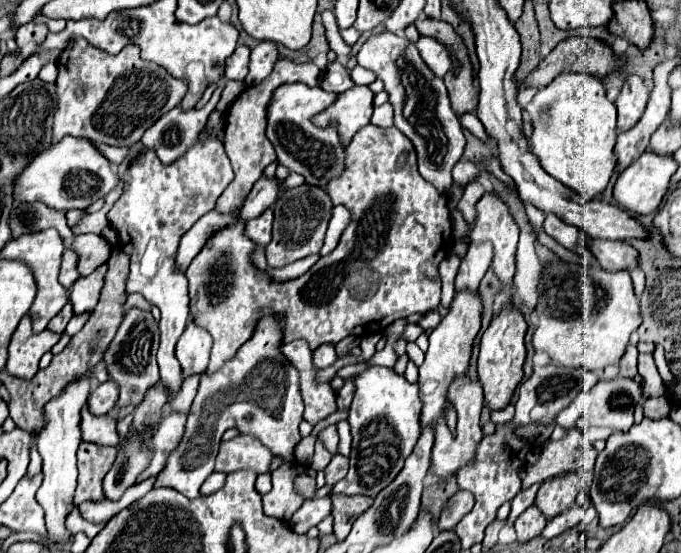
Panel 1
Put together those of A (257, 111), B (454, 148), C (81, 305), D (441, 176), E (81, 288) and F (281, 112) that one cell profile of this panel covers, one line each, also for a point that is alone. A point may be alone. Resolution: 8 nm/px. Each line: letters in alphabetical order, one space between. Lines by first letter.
A
B D
C E
F

